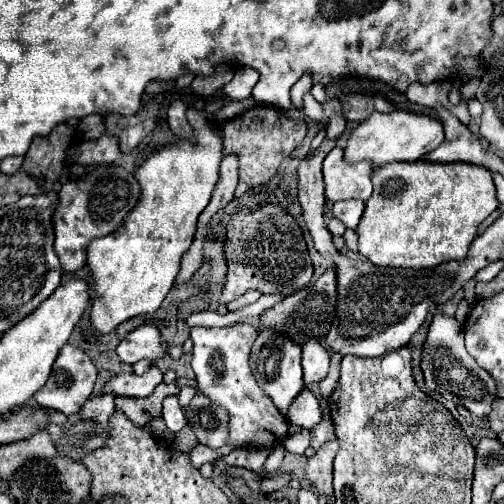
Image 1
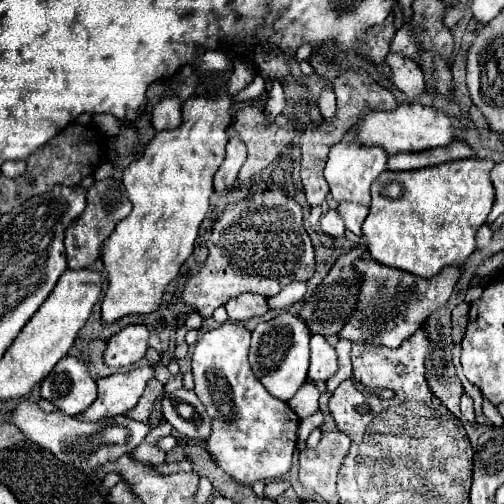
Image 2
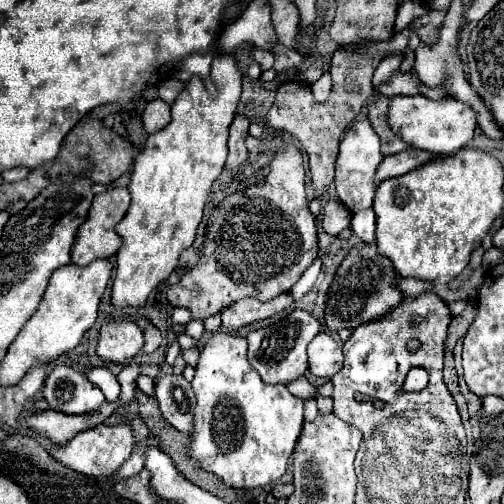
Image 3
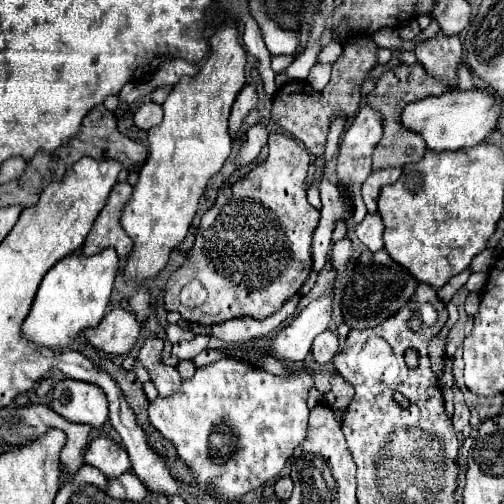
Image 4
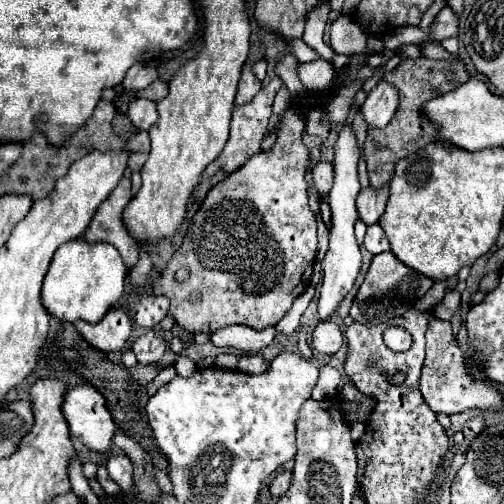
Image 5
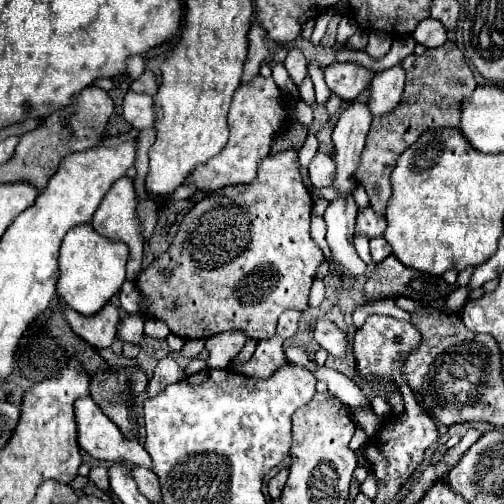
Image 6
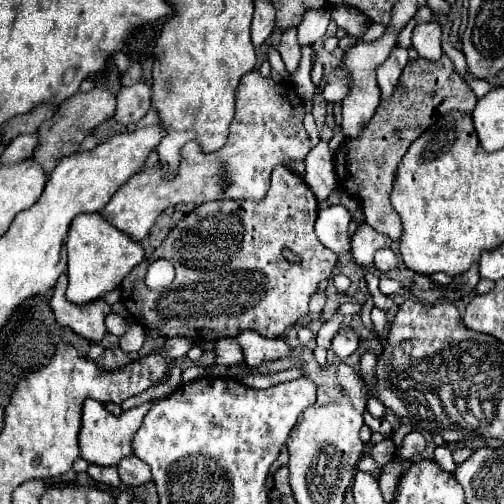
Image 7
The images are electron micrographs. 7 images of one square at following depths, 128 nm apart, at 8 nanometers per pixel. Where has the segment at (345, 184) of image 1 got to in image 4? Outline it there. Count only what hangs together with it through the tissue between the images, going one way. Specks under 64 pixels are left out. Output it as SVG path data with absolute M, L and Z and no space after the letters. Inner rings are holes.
M364 106L352 126L346 130L344 138L342 138L342 144L340 144L340 154L338 154L338 184L348 184L352 190L352 218L354 222L360 222L364 220L364 216L368 214L364 202L362 202L362 194L360 194L360 186L364 184L364 180L368 178L368 174L372 172L372 150L376 148L376 144L380 142L382 138L382 124L380 124L380 114L372 112L372 108Z

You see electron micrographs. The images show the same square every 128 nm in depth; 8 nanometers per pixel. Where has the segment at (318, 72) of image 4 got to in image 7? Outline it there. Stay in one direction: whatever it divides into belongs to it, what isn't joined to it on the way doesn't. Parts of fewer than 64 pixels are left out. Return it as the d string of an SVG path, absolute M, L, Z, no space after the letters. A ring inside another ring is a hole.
M290 28L288 32L282 34L282 42L280 42L280 48L278 48L284 64L286 64L286 70L290 74L296 72L298 64L300 64L300 58L302 58L302 52L300 52L300 44L296 40L296 28Z

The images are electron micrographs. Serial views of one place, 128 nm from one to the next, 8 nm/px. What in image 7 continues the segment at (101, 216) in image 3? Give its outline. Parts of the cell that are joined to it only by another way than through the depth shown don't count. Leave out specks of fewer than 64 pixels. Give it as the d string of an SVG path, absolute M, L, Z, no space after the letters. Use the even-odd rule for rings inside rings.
M258 70L244 74L236 90L236 114L230 122L228 142L212 154L204 154L196 142L188 142L182 148L182 162L174 180L164 178L166 168L162 166L134 174L116 190L112 202L100 212L102 218L140 242L168 206L210 200L262 200L268 192L272 168L276 164L288 164L288 160L304 160L310 152L310 140L302 126L304 114L304 104L290 84L276 84L272 78L260 76Z

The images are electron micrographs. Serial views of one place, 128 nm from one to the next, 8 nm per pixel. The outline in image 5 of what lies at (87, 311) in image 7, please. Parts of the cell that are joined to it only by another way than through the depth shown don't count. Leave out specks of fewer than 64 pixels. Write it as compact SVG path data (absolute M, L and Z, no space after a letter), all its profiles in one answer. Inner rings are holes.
M122 308L108 310L108 314L98 324L88 324L78 320L74 326L94 348L102 352L122 350L132 334L132 320L128 312Z

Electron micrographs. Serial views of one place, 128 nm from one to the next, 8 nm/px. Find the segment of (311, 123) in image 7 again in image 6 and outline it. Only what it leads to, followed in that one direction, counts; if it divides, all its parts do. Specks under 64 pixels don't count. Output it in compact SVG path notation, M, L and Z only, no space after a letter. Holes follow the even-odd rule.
M308 134L304 145L298 152L299 162L304 166L304 160L311 160L318 151L318 140L315 135Z

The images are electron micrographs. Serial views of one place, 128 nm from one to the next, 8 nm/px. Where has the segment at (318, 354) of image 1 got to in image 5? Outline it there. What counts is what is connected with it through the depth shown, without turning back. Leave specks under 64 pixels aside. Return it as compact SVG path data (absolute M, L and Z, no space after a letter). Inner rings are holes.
M326 320L324 324L318 324L312 334L312 344L314 344L316 352L326 354L326 356L334 356L340 350L340 346L344 344L344 336L342 336L340 326L330 320Z

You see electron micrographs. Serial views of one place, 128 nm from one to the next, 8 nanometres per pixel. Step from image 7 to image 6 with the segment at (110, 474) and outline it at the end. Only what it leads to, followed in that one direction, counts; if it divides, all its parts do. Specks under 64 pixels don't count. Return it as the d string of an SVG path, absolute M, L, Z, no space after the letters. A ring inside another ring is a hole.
M96 466L90 470L90 476L88 476L100 490L108 492L110 490L110 484L108 484L108 470L106 466Z

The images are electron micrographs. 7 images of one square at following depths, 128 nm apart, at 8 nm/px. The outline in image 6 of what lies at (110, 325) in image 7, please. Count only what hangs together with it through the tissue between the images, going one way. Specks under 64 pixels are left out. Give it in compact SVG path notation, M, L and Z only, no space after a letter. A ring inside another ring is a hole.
M124 316L122 318L122 322L120 322L120 334L118 334L118 338L122 338L122 340L126 340L126 342L132 342L132 344L142 344L142 340L144 340L144 332L142 332L142 326L144 326L144 322L142 322L142 318L138 318L138 316Z

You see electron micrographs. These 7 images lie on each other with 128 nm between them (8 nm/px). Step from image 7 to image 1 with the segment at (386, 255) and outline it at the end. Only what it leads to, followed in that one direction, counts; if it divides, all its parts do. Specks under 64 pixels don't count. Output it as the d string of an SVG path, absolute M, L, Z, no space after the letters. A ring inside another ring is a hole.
M342 200L342 202L336 202L334 208L332 208L334 218L344 222L346 228L352 228L352 230L360 222L362 212L364 212L364 202L362 200Z

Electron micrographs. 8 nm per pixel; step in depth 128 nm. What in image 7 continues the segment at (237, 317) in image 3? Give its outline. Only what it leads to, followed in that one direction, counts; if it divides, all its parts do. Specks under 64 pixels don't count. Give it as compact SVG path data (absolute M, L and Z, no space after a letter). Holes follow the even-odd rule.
M228 338L220 340L218 350L216 350L216 360L218 360L218 366L230 366L230 364L244 362L240 344L234 338L232 340L228 340Z

